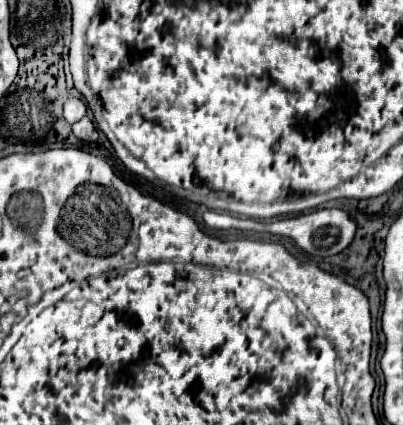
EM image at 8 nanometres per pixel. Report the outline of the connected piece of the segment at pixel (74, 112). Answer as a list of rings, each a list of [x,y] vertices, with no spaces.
[[[69,98],[65,102],[65,120],[69,124],[75,124],[77,120],[81,120],[85,116],[85,110],[87,110],[87,106],[81,98]]]

